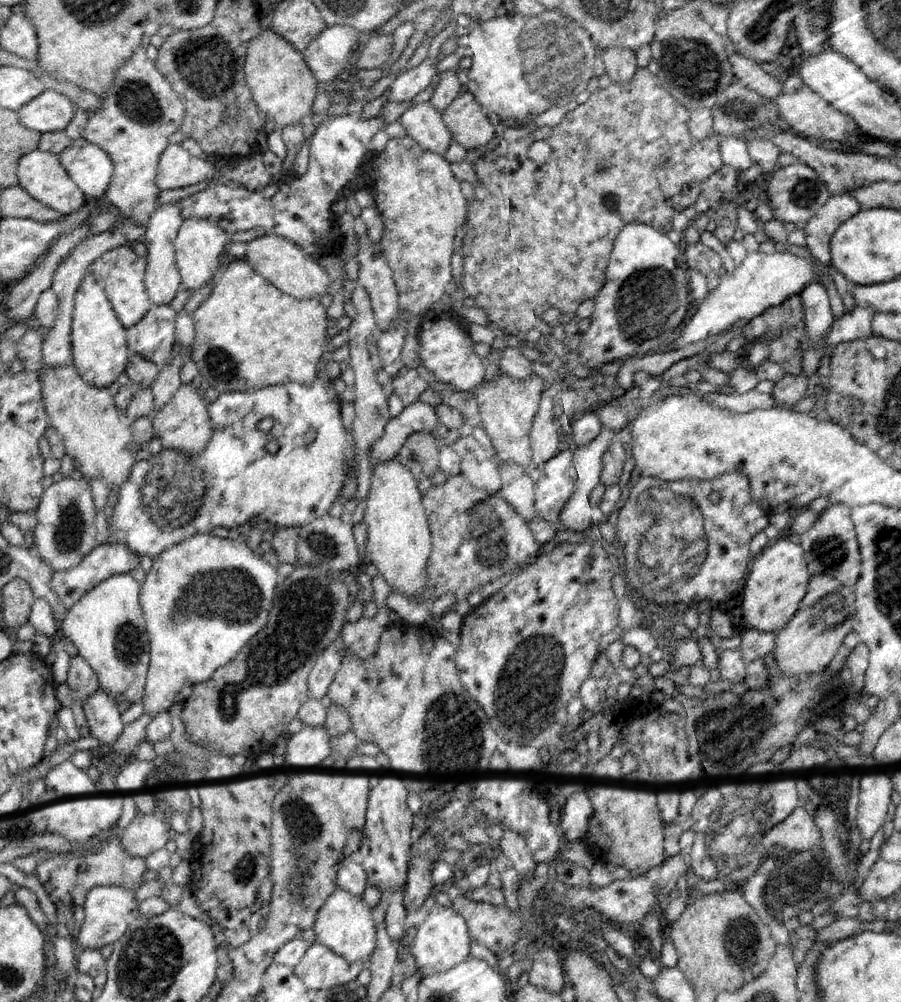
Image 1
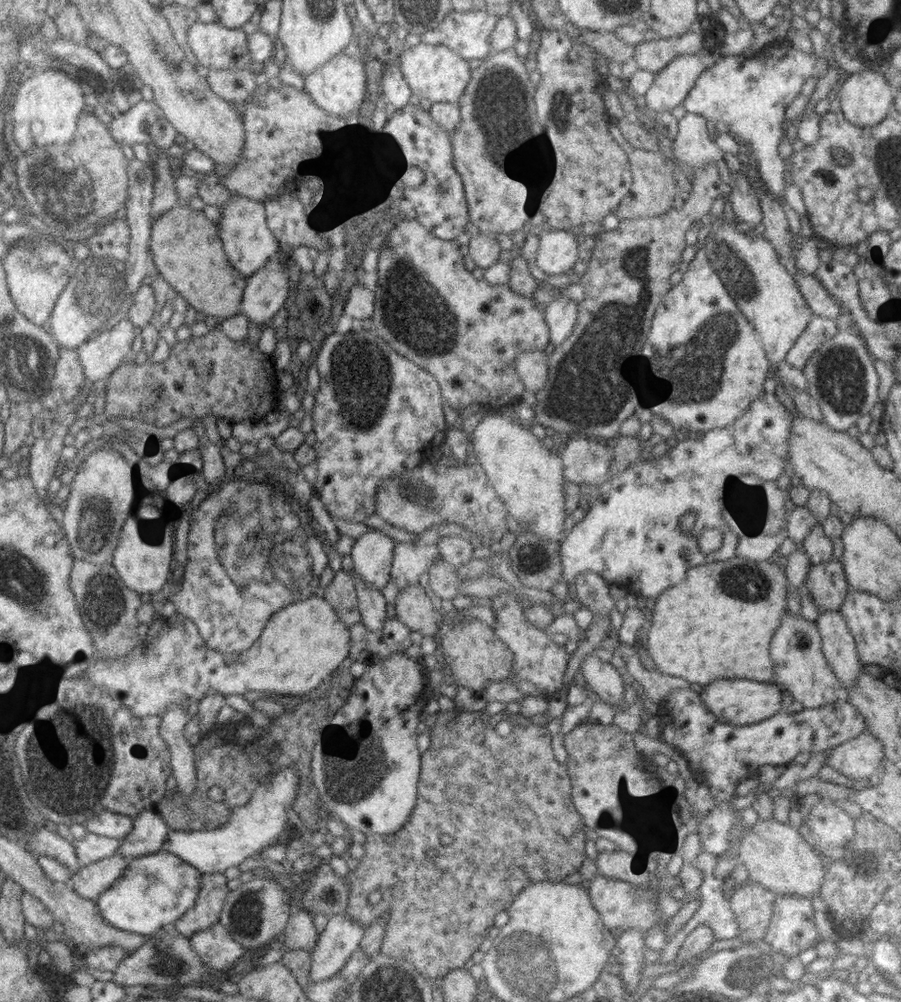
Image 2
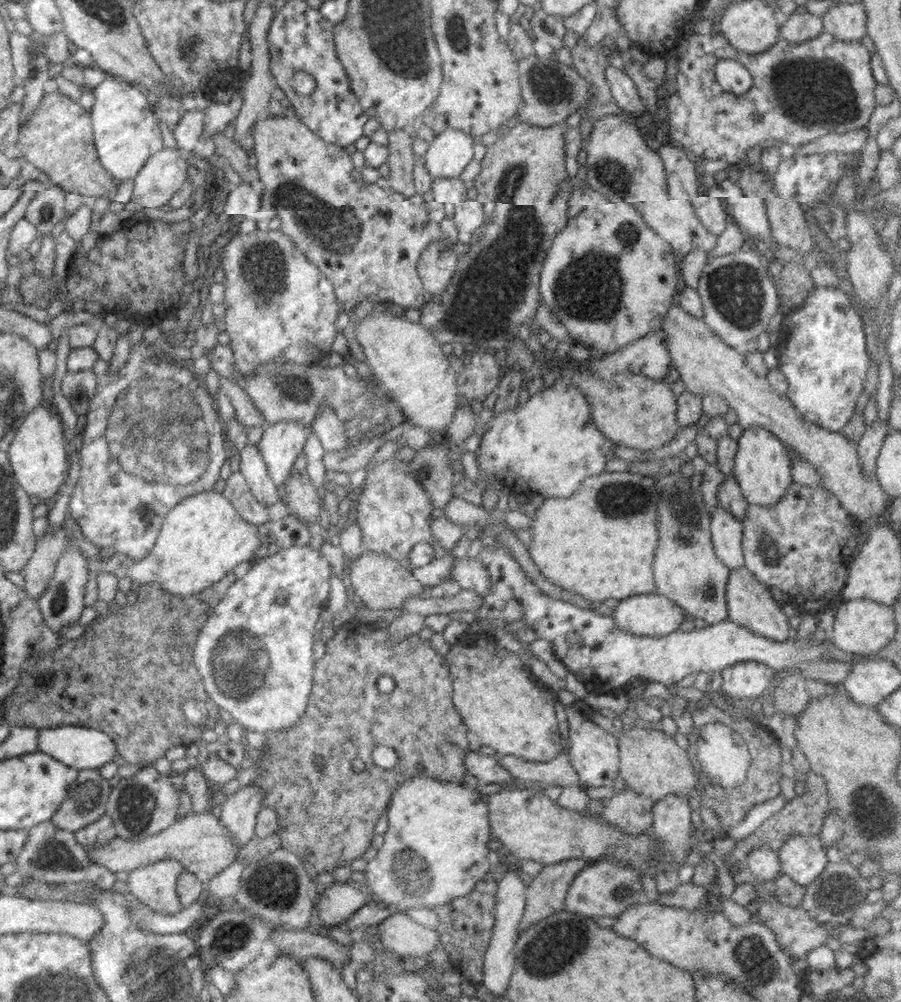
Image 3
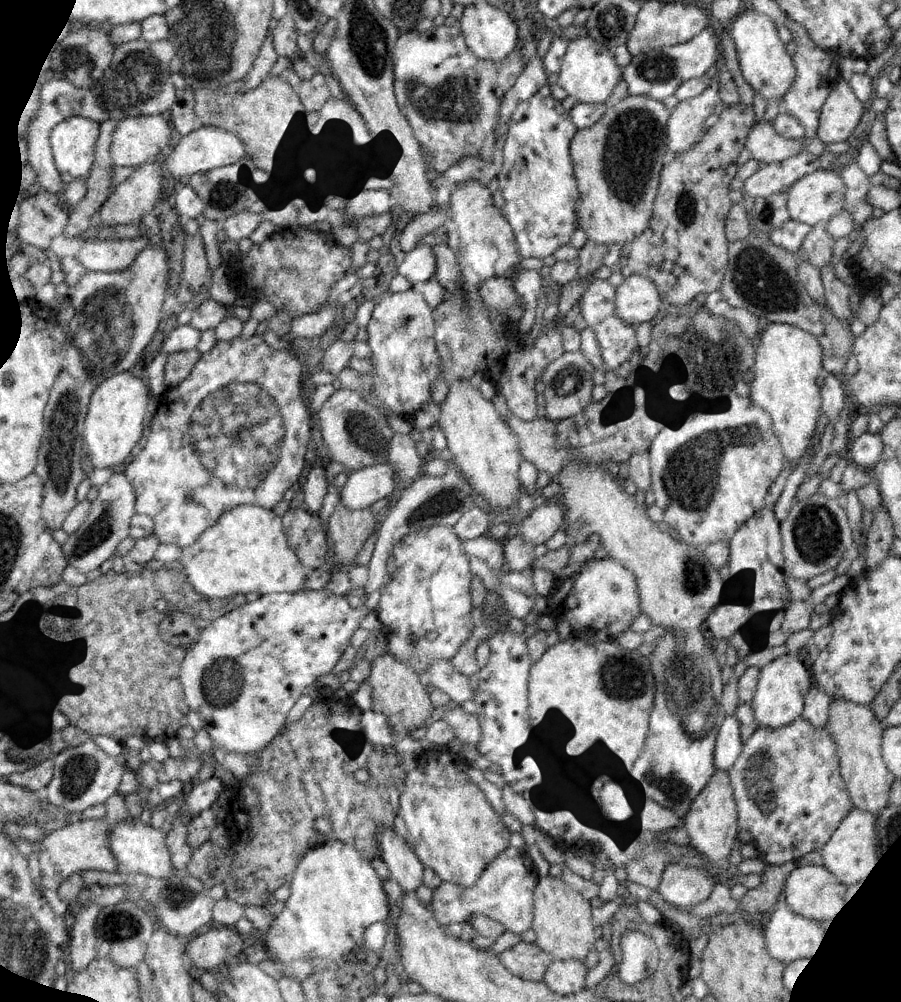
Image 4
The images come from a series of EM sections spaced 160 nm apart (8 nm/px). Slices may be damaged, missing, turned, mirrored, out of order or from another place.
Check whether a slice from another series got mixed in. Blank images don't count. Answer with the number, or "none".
none

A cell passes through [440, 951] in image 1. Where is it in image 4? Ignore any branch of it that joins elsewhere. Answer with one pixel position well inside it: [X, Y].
[491, 35]

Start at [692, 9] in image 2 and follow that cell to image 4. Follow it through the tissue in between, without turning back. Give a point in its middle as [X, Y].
[841, 110]

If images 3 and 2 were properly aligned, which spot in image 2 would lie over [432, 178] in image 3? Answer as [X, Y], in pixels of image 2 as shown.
[542, 268]

